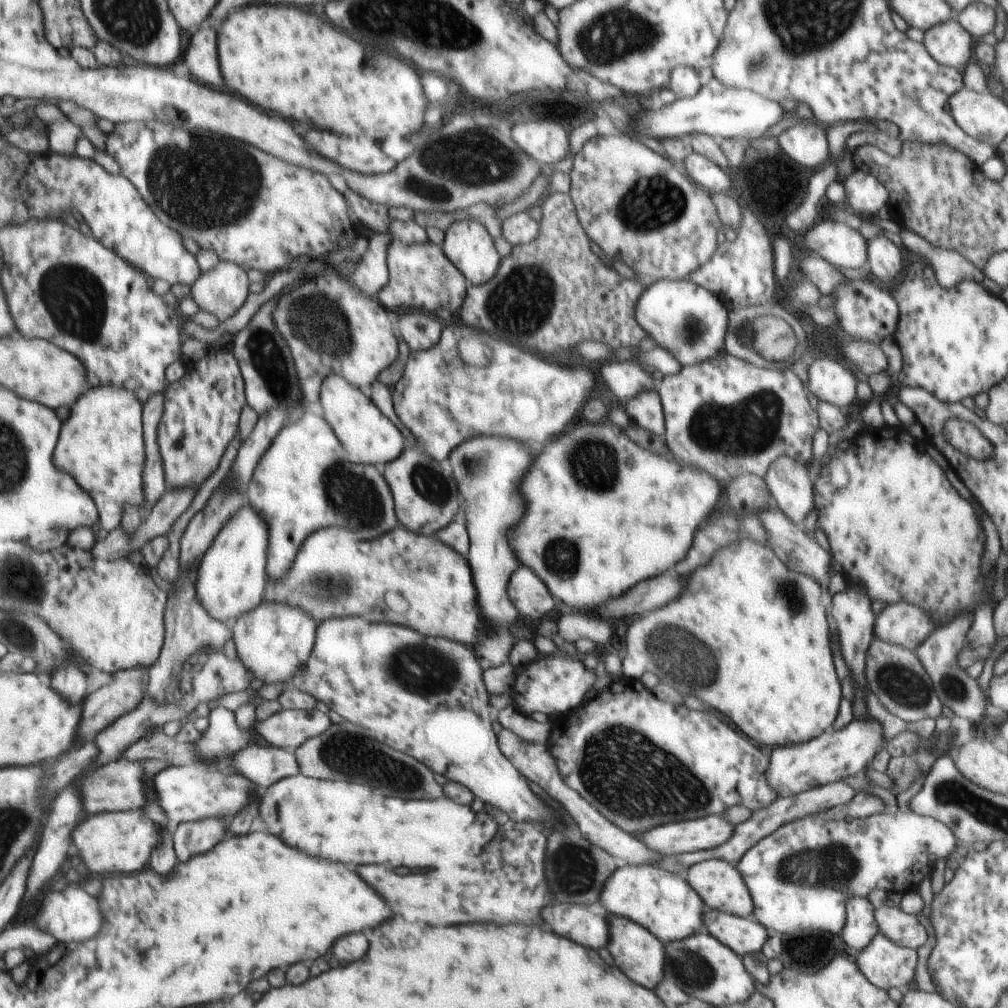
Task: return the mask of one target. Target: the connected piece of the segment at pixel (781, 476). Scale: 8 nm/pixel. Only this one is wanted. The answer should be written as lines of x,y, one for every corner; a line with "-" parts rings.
779,456
770,463
763,476
770,491
772,504
796,524
802,524
813,508
813,482
808,476
807,466

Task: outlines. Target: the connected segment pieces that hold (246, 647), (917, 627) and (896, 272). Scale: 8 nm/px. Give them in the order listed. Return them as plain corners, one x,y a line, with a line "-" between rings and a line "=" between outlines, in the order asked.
265,599
249,614
242,615
236,622
231,624
233,629
234,644
237,656
243,662
246,670
249,670
253,678
262,680
263,684
286,684
292,685
294,675
301,671
309,659
318,625
316,621
299,608
280,603
267,603
=
902,602
894,606
885,606
878,616
875,616
873,640
898,644
915,652
938,626
940,624
934,624
924,610
=
886,234
878,235
866,240
867,261
870,272
882,280
888,282
886,287
892,286
901,277
900,272
904,272
902,266
902,254
899,247
886,238

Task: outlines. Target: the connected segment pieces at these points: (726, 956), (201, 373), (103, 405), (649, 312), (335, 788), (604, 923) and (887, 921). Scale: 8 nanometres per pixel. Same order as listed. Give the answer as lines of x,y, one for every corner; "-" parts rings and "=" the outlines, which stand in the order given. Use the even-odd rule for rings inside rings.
704,925
692,936
664,943
664,946
668,958
664,979
672,980
689,998
694,997
709,1005
722,1007
742,1004
756,992
756,980
746,971
742,957
718,942
=
211,345
208,347
206,355
200,358
199,361
186,360
184,363
187,368
184,376
180,380
171,383
168,382
167,387
163,392
163,413
161,421
159,422
159,427
157,428
157,443
163,462
166,488
184,488
184,486
192,486
192,488
200,489
200,485
212,474
212,472
214,472
214,470
216,470
216,468
218,468
218,462
222,460
224,450
226,450
226,447
234,438
236,431
239,430
238,422
240,422
240,412
243,406
247,404
245,397
245,382
239,364
234,358
232,348
228,349
226,346
=
110,385
90,388
86,400
78,400
70,408
72,416
66,418
66,428
62,428
58,468
78,476
78,484
94,492
103,534
122,524
128,503
145,510
141,477
145,457
142,411
142,400
128,389
=
662,279
646,283
635,304
635,319
637,323
651,336
658,346
665,348
682,367
697,365
704,361
716,358
722,351
725,352
725,336
729,323
729,309
723,302
707,288
688,279
=
298,773
296,776
280,779
278,782
271,784
262,792
261,801
259,802
259,815
262,822
266,824
268,833
274,836
280,836
288,846
298,848
298,852
306,852
308,856
318,856
318,858
326,858
326,860
336,860
342,864
354,864
354,866
362,866
362,864
390,864
390,866
406,866
410,870
424,870
424,868
450,868
452,862
456,866
466,866
470,864
474,858
478,858
482,846
486,842
492,840
492,836
496,834
498,824
486,814
486,812
474,812
473,808
466,808
462,804
458,804
449,798
431,799
424,796
422,800
402,800
402,798
387,798
383,794
384,789
372,788
366,784
355,784
341,781
327,781
313,779
=
556,904
542,910
542,920
554,934
566,936
586,948
604,948
609,944
608,912
576,904
=
884,903
873,912
880,933
894,944
916,949
927,940
926,930
916,916
904,913
898,906

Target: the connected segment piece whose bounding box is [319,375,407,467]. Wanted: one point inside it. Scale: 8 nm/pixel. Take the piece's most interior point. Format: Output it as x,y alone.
365,434

